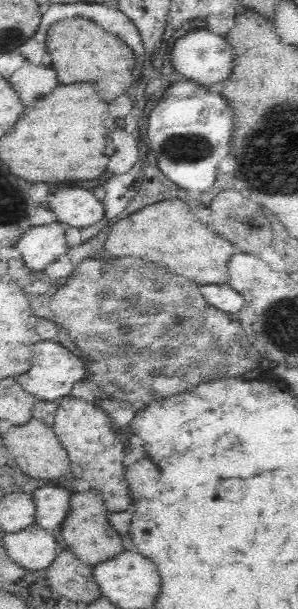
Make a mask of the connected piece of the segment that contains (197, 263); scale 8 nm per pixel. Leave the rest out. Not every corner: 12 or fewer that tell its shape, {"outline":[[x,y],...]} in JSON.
{"outline":[[182,200],[114,222],[104,250],[228,284],[232,243]]}

